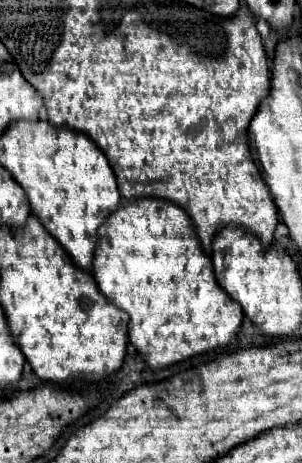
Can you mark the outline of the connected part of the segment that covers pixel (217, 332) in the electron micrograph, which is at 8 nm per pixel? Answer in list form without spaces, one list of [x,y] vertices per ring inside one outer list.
[[[162,198],[122,200],[120,208],[110,214],[98,234],[100,244],[94,252],[92,276],[108,302],[130,314],[130,342],[154,372],[236,342],[244,318],[242,308],[218,286],[212,272],[212,260],[204,254],[200,240],[192,230],[192,222],[182,208]]]

